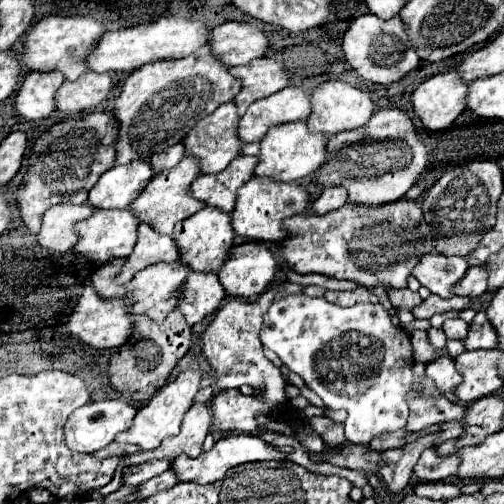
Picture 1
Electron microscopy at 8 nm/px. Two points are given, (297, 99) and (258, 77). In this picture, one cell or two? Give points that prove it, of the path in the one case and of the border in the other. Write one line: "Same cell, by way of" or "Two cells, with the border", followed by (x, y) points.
Two cells, with the border (241, 118), (248, 110), (248, 107), (258, 101), (258, 99), (268, 98), (270, 95), (291, 86)

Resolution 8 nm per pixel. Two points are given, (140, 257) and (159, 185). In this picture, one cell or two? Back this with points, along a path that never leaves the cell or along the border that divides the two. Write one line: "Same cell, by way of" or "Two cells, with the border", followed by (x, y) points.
Two cells, with the border (141, 222), (150, 225), (150, 227), (152, 227), (154, 231), (160, 232), (164, 235), (171, 235)

